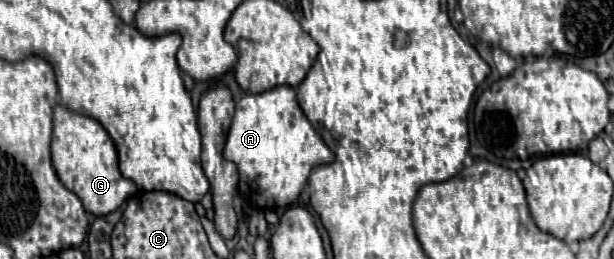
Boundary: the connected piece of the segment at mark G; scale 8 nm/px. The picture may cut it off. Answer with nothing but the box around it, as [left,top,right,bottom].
[52,104,136,216]

